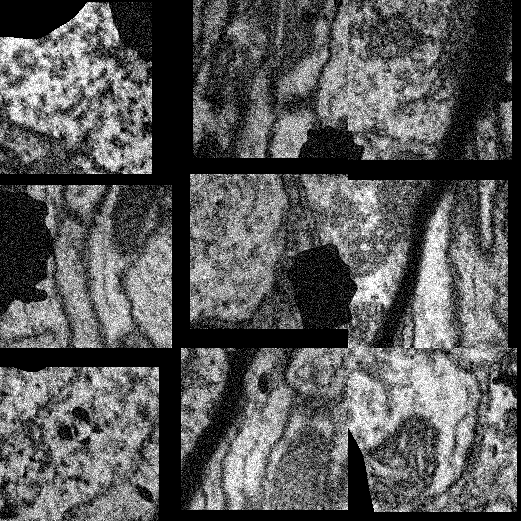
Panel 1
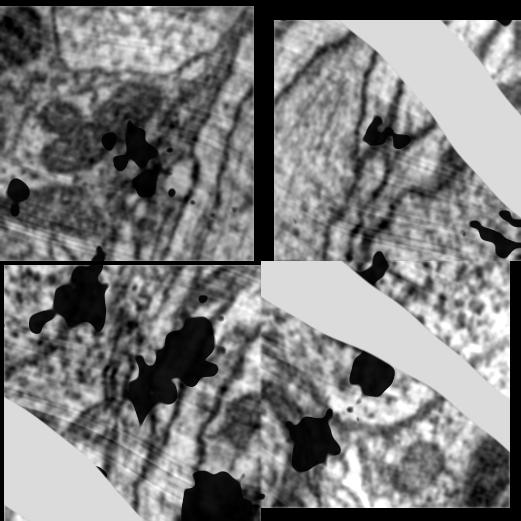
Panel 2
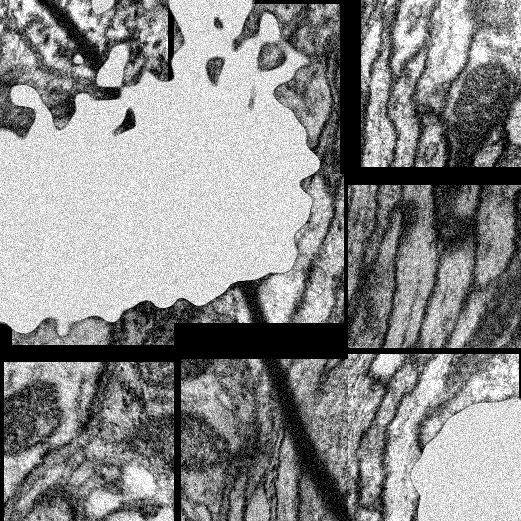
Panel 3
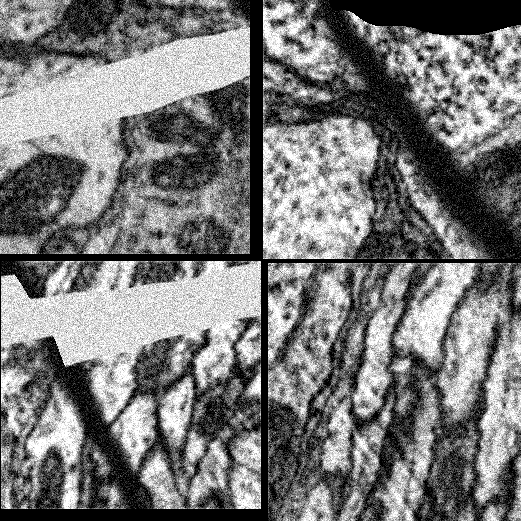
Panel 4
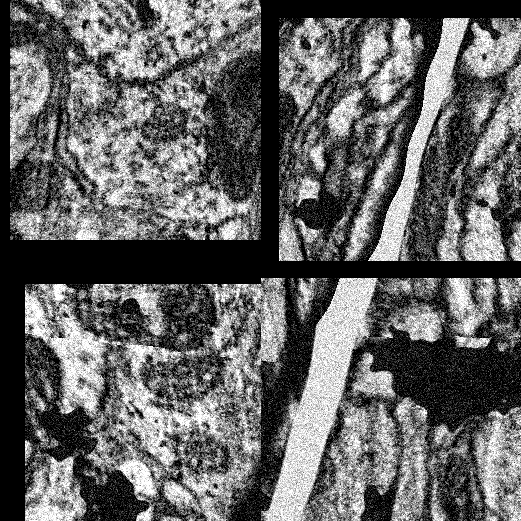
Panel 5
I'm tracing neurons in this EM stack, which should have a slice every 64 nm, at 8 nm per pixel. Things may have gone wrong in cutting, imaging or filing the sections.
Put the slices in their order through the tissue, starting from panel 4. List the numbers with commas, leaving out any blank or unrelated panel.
4, 5, 1, 3, 2

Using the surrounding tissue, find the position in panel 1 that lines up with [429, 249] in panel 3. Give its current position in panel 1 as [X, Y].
[270, 78]

